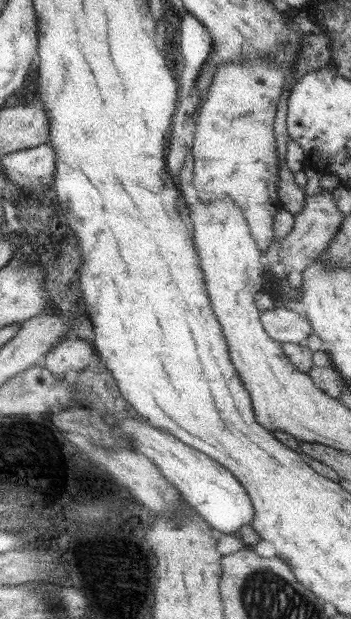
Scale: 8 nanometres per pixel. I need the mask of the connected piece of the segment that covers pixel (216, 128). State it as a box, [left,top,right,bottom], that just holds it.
[190,57,285,253]

